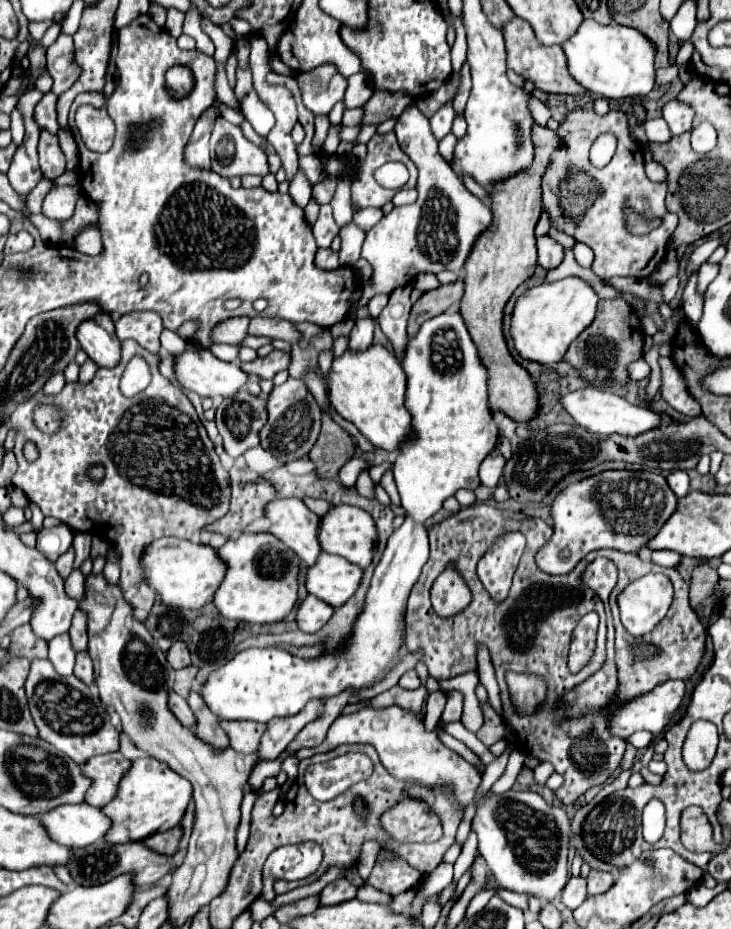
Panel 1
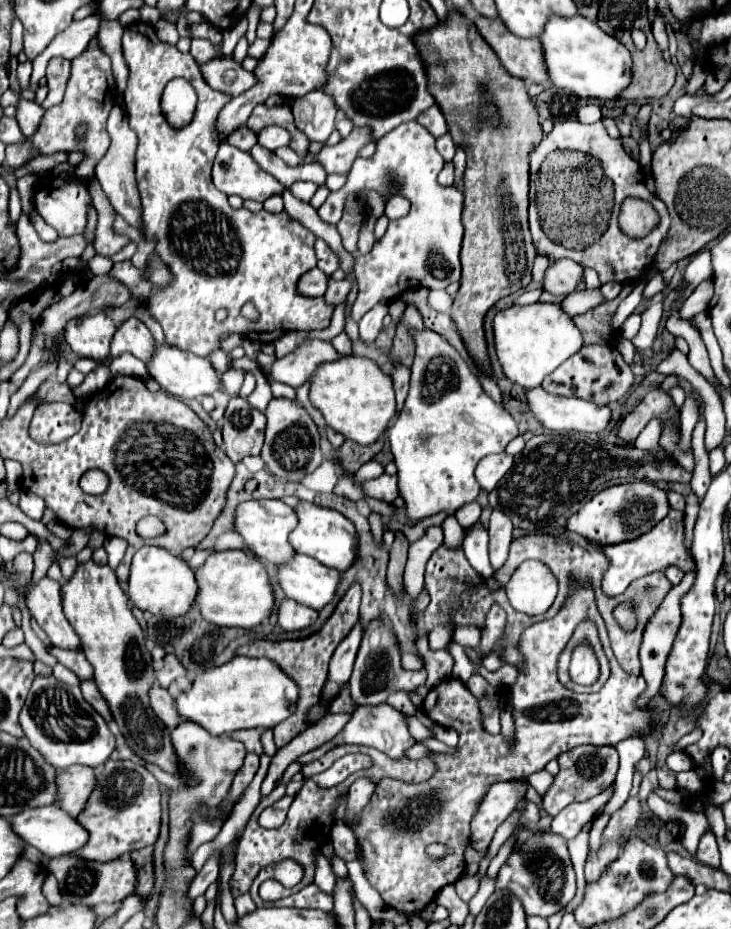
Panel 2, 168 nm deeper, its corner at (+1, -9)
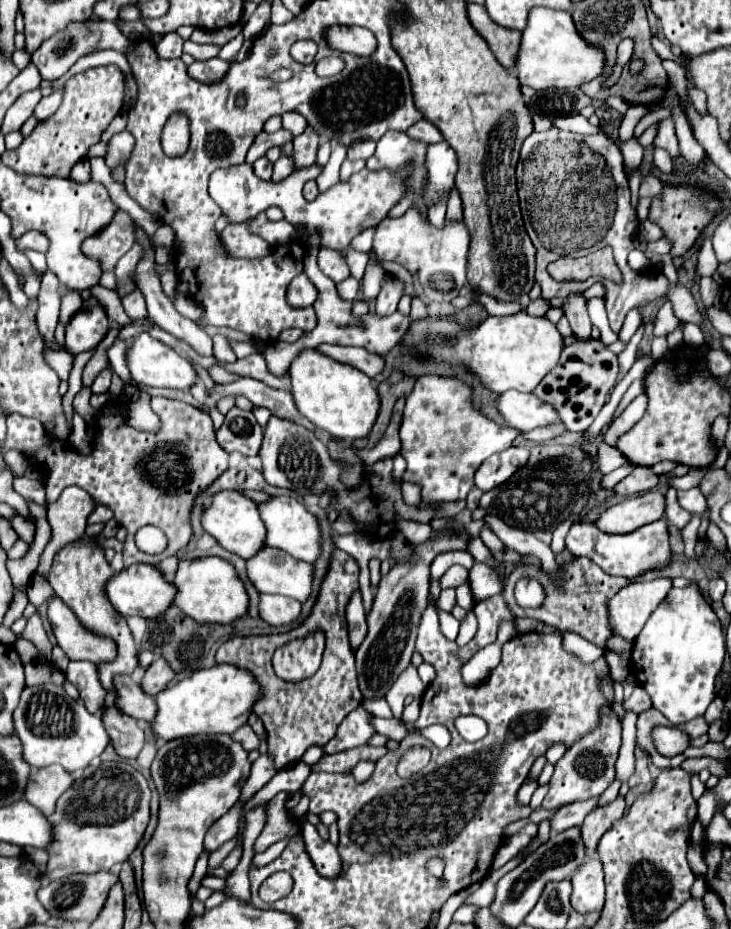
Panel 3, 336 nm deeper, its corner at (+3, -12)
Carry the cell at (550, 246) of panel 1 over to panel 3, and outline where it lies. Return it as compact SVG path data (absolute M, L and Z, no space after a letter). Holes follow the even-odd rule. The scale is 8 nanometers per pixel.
M574 293L566 299L564 313L570 321L572 333L576 337L576 342L564 347L558 365L538 383L538 387L532 391L540 401L552 405L568 431L584 431L592 425L596 415L606 403L608 393L614 389L618 381L618 359L608 351L604 343L592 341L592 323L586 313L586 301L582 299L580 293Z

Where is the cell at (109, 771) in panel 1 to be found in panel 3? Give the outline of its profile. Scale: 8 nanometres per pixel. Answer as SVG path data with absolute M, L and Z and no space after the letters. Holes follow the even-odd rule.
M48 765L42 769L32 769L28 785L24 789L24 799L40 809L42 813L54 813L56 799L72 785L70 773L60 765Z

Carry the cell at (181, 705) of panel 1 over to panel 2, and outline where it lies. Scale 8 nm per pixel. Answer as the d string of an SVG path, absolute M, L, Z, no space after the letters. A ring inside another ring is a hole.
M158 684L152 686L150 690L150 702L152 702L152 708L156 712L156 716L170 728L178 726L180 724L180 714L176 710L176 700L172 698L172 694L164 688L160 688Z

